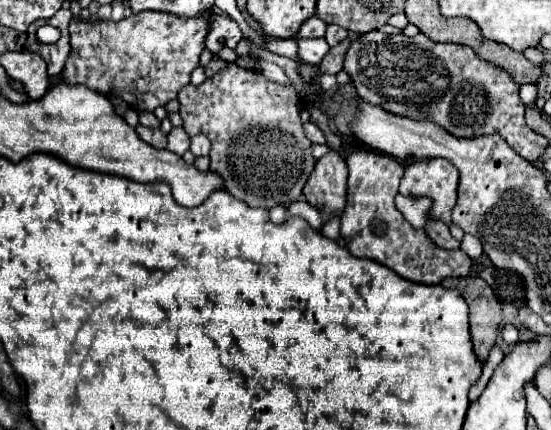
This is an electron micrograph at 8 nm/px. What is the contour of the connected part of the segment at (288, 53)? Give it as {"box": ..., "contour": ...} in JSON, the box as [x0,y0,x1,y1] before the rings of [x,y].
{"box":[266,38,298,60],"contour":[[[268,38],[266,48],[272,50],[272,52],[276,52],[276,54],[280,54],[280,56],[286,56],[286,58],[298,60],[298,42],[296,42],[296,38],[288,38],[288,40]]]}

